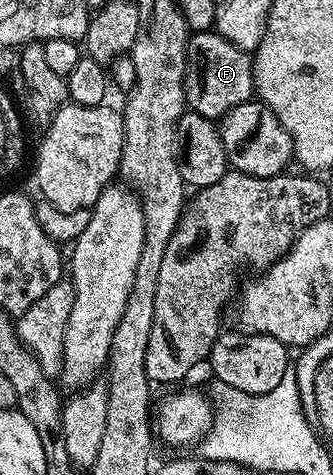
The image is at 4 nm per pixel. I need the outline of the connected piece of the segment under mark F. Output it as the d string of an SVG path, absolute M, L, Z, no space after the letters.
M216 30L192 31L188 36L186 69L184 70L184 101L189 111L197 111L213 121L224 118L234 105L242 105L253 98L256 90L252 72L253 56L238 49Z

